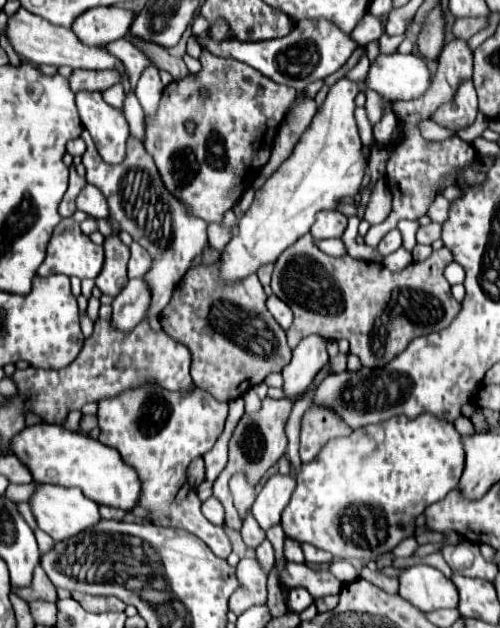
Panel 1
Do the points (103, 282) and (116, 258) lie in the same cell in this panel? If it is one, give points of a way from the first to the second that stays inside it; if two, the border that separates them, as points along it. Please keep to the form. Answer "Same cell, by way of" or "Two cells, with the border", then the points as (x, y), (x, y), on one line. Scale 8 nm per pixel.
Same cell, by way of (103, 283), (107, 287)

